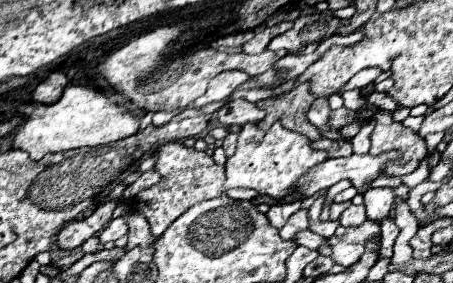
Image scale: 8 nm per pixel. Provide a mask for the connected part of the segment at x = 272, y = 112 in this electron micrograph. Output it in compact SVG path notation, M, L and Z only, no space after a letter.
M305 81L297 87L293 87L291 91L277 95L277 97L269 97L259 101L259 105L267 111L265 119L259 123L263 129L271 127L275 121L281 121L287 129L297 131L307 135L309 139L317 141L321 139L321 131L317 127L313 127L307 119L307 111L313 105L317 97L311 93L311 83Z

